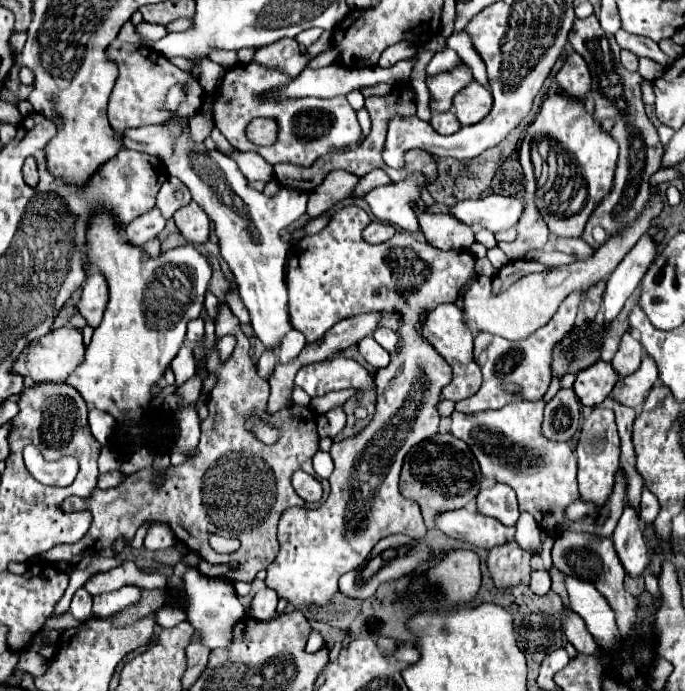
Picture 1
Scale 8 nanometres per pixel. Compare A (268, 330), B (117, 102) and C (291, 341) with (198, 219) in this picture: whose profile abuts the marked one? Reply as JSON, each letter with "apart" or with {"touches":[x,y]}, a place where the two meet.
{"A":{"touches":[202,209]},"B":"apart","C":"apart"}

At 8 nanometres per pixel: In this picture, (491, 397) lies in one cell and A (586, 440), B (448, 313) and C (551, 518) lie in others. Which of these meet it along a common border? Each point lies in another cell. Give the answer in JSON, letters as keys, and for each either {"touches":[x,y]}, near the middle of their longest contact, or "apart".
{"A":"apart","B":{"touches":[480,371]},"C":{"touches":[498,408]}}

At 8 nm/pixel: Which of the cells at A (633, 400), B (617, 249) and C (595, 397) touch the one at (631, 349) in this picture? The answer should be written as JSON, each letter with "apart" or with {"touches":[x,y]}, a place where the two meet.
{"A":{"touches":[635,369]},"B":"apart","C":{"touches":[614,369]}}

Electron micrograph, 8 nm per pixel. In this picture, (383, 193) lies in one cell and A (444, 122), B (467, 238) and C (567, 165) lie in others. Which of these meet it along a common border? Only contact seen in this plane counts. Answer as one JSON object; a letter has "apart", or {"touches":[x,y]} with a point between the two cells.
{"A":"apart","B":{"touches":[416,214]},"C":"apart"}

